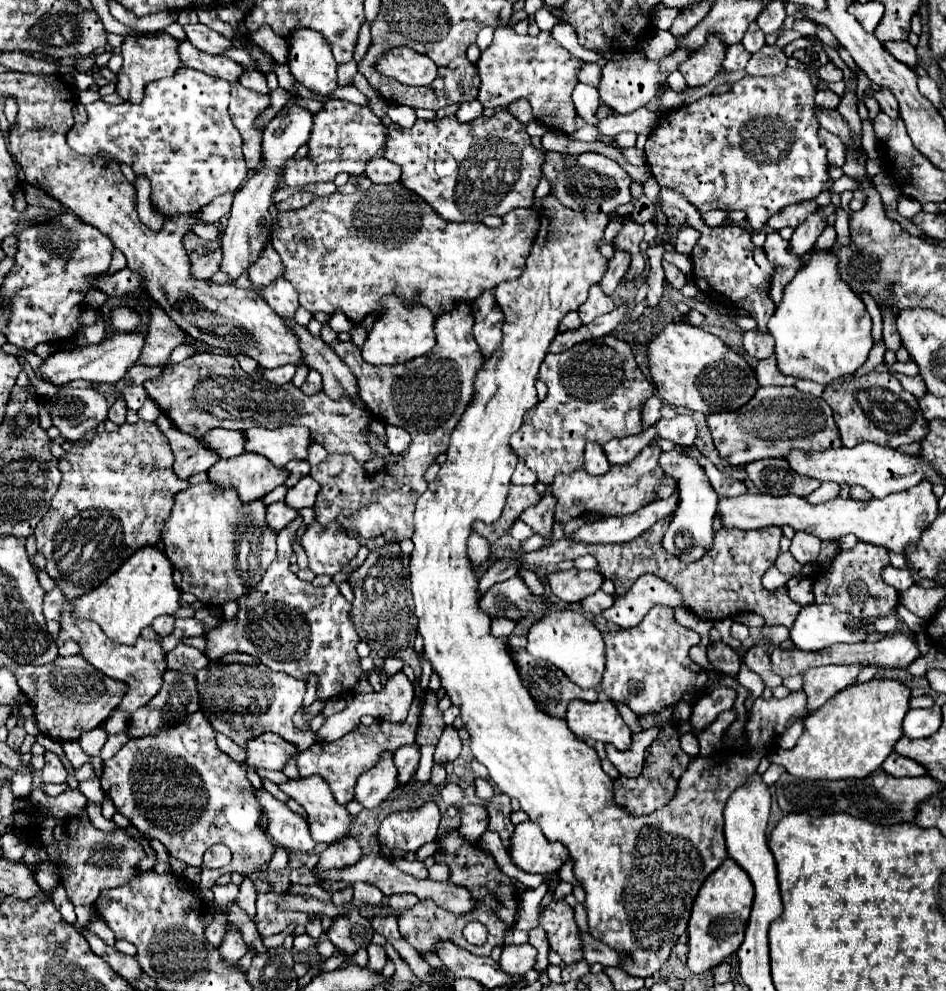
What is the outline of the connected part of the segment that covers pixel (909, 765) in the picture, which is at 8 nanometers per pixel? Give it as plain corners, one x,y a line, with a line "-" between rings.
892,752
884,764
882,770
892,774
892,776
926,776
926,770
922,768
922,764
908,760
906,756
900,756
898,752

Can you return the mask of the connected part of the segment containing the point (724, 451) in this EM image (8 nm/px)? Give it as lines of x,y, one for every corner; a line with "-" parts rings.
794,386
760,388
754,398
738,412
710,414
708,426
720,456
734,466
744,466
760,458
780,458
786,456
792,448
812,452
842,446
828,404
822,398
802,394

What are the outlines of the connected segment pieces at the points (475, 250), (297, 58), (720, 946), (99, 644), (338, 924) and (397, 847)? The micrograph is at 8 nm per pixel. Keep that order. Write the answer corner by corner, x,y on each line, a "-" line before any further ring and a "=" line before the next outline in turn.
396,182
372,184
368,190
356,190
348,196
334,192
332,196
314,198
300,210
278,212
272,246
286,266
284,278
298,290
306,310
326,314
342,310
348,320
360,324
368,314
382,308
380,300
388,294
398,296
404,304
426,306
434,316
440,316
458,302
472,302
484,290
518,278
526,266
538,226
538,214
532,208
508,212
502,228
488,228
480,222
446,222
420,196
=
302,28
298,32
292,34
292,38
288,38
290,44
290,62
288,66
293,76
312,94
318,96
330,96
336,88
338,88
338,72
336,72
336,62
332,58
330,46
324,40
322,34
=
730,858
724,860
724,864
708,876
708,880
702,884
694,906
692,916
688,922
688,968
694,974
712,970
718,966
726,956
734,954
742,940
744,930
750,918
750,908
754,900
754,888
748,878
748,874
=
66,604
62,612
62,632
58,636
58,646
64,644
66,638
74,638
82,648
82,658
88,660
96,670
100,670
104,676
120,680
128,684
128,692
124,694
124,700
120,702
120,710
134,712
140,706
146,706
162,688
162,676
166,672
166,652
158,642
150,642
144,638
138,638
136,646
124,646
108,640
98,624
90,620
80,620
72,614
72,606
=
352,912
346,918
338,918
330,930
326,932
328,940
334,944
336,952
342,956
352,956
360,948
368,948
372,944
374,928
370,920
360,916
358,912
=
434,802
424,804
418,810
396,812
382,820
378,840
384,858
404,858
408,852
416,852
426,842
436,838
440,824
440,810

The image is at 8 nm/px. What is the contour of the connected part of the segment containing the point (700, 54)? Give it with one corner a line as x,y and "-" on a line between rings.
710,36
708,42
680,66
680,72
688,82
688,86
694,88
708,84
720,72
724,56
726,56
726,46
718,38

